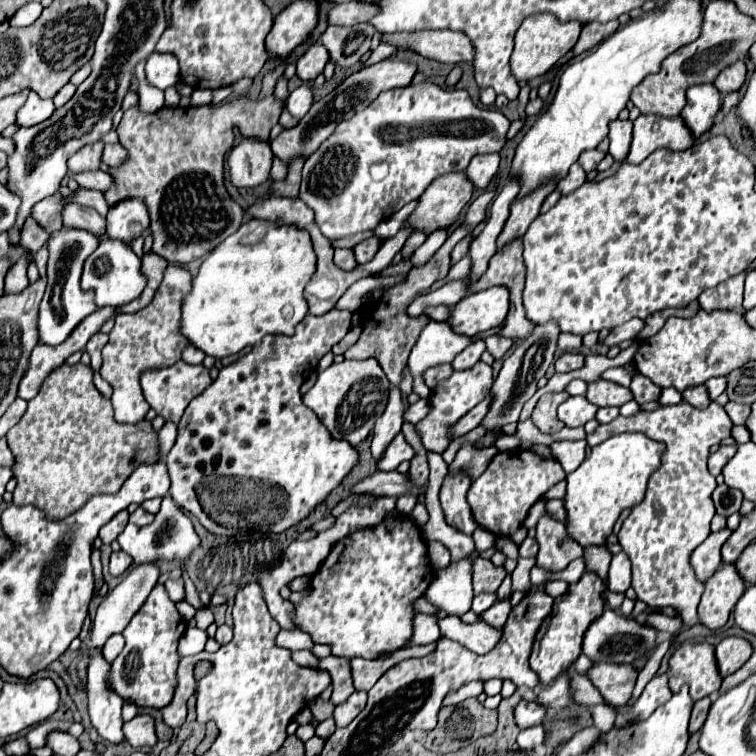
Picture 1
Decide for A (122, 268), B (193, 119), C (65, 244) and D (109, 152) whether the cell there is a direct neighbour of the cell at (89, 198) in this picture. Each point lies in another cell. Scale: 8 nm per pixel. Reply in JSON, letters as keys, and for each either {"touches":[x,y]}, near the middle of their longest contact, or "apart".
{"A":"apart","B":{"touches":[105,200]},"C":"apart","D":"apart"}

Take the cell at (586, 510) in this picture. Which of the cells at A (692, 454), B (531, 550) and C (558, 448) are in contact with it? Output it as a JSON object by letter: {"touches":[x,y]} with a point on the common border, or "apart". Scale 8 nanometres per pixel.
{"A":{"touches":[648,438]},"B":"apart","C":{"touches":[578,466]}}

